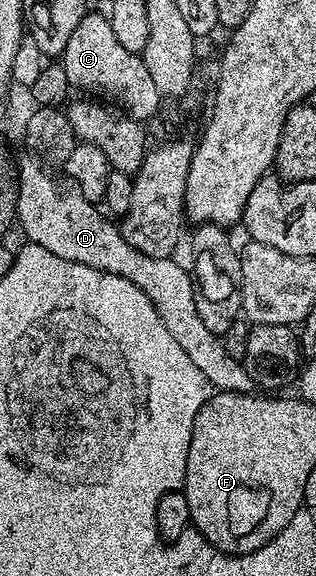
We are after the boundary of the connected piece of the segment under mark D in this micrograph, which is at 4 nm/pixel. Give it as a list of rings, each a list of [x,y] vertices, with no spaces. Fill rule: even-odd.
[[[29,158],[16,167],[16,223],[34,243],[33,246],[48,249],[56,257],[88,265],[108,275],[120,276],[136,285],[152,301],[168,333],[200,369],[209,386],[218,391],[249,394],[255,386],[246,368],[224,351],[221,338],[208,329],[196,310],[194,283],[189,270],[176,263],[175,258],[154,258],[140,253],[127,243],[121,228],[111,218],[105,214],[102,216],[94,208],[97,206],[91,200],[74,189],[62,191],[61,185],[46,175],[47,168],[37,158]]]

